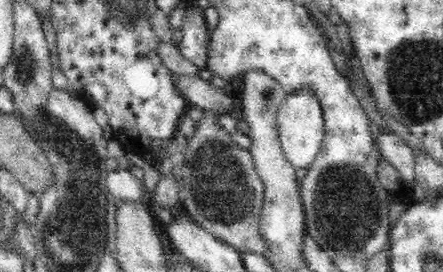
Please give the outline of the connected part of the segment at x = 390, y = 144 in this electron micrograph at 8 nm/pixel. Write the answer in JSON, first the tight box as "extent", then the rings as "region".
{"extent":[377,132,415,181],"region":[[[388,132],[382,133],[377,139],[383,158],[401,172],[405,181],[413,181],[415,178],[415,153],[411,147],[397,136]]]}

